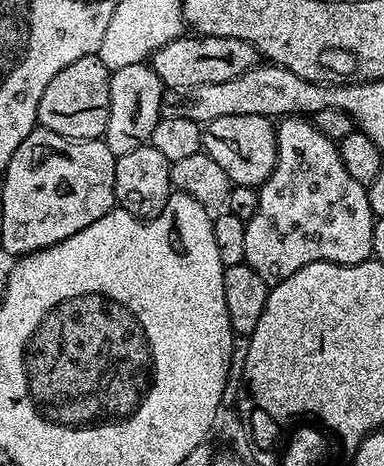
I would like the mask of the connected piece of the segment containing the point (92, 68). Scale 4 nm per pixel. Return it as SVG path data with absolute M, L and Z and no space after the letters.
M95 54L76 60L50 80L39 100L37 121L46 130L68 139L84 141L103 137L109 120L111 71Z

